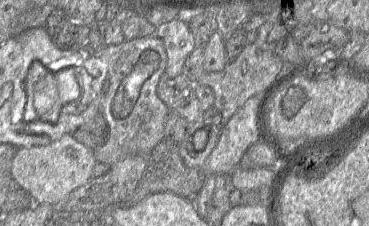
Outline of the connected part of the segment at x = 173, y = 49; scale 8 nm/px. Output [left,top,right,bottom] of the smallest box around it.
[155,19,196,77]

